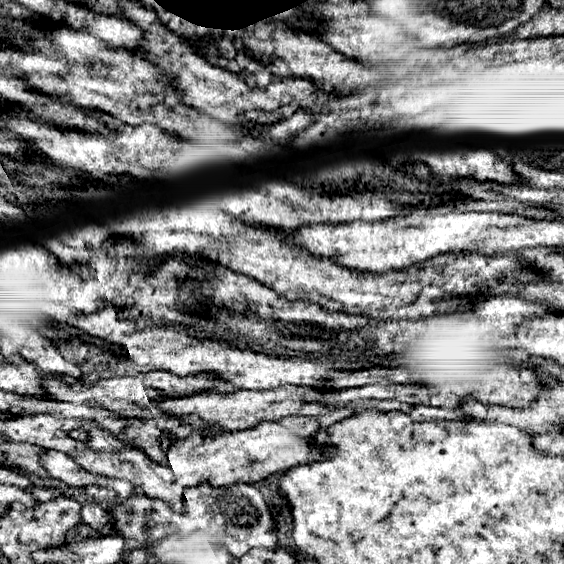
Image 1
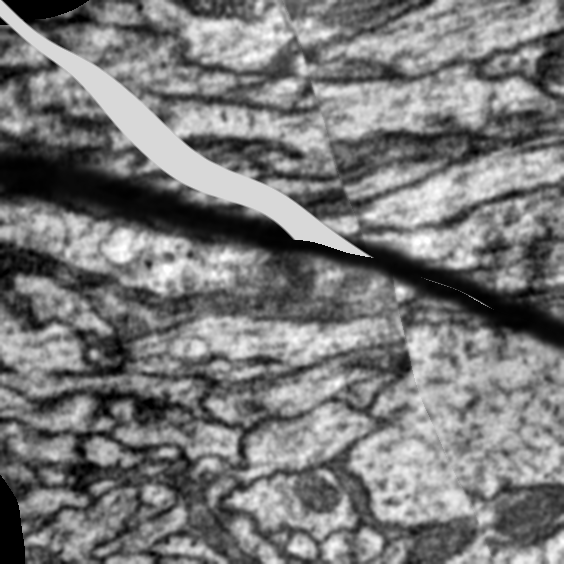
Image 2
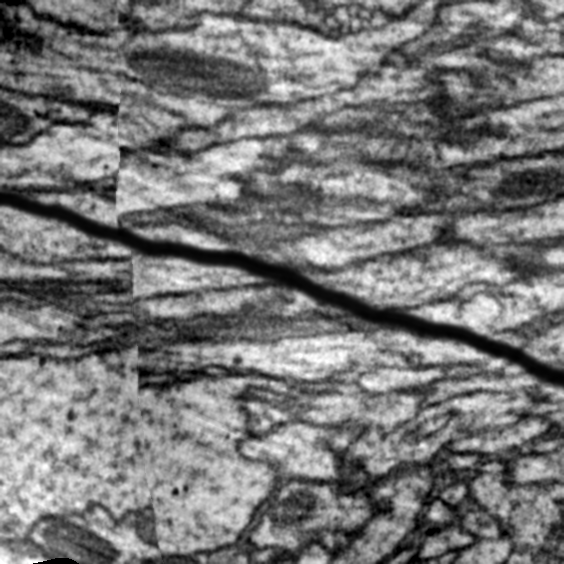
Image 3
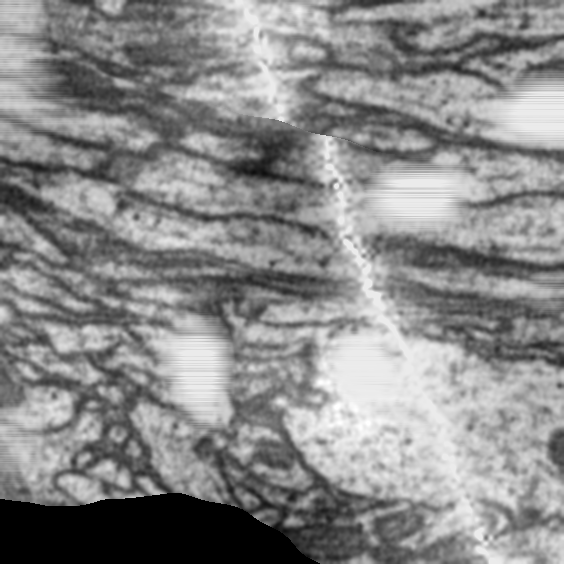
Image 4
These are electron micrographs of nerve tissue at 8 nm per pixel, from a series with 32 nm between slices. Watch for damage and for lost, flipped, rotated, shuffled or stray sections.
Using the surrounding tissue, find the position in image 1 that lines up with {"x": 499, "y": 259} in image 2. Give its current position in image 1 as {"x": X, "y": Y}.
{"x": 455, "y": 312}

